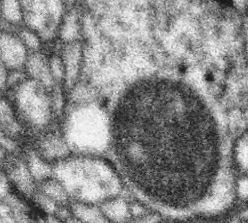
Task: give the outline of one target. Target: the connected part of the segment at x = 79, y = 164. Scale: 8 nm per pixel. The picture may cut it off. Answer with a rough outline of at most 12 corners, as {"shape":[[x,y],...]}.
{"shape":[[72,154],[51,176],[73,204],[128,196],[104,157]]}

